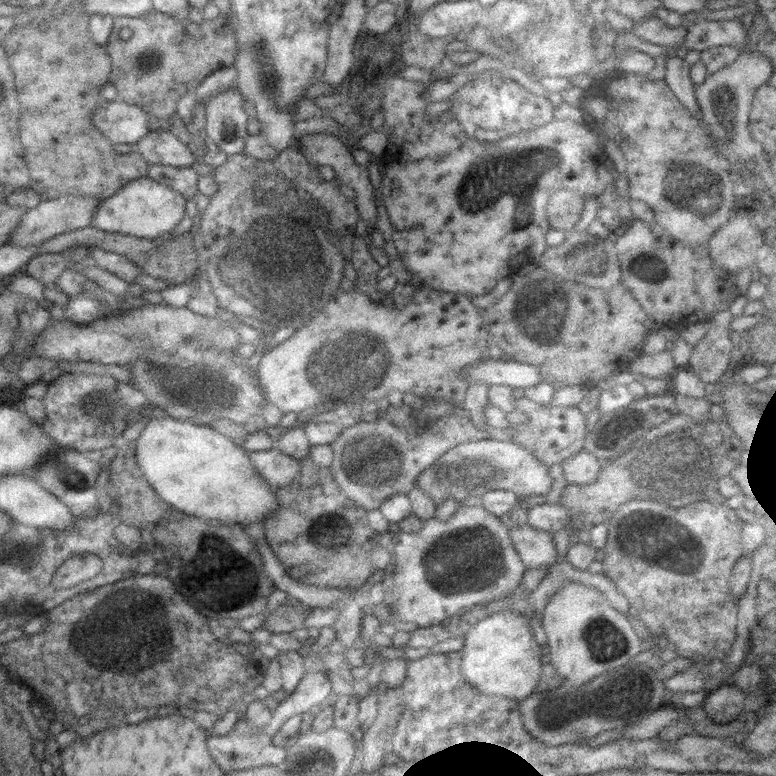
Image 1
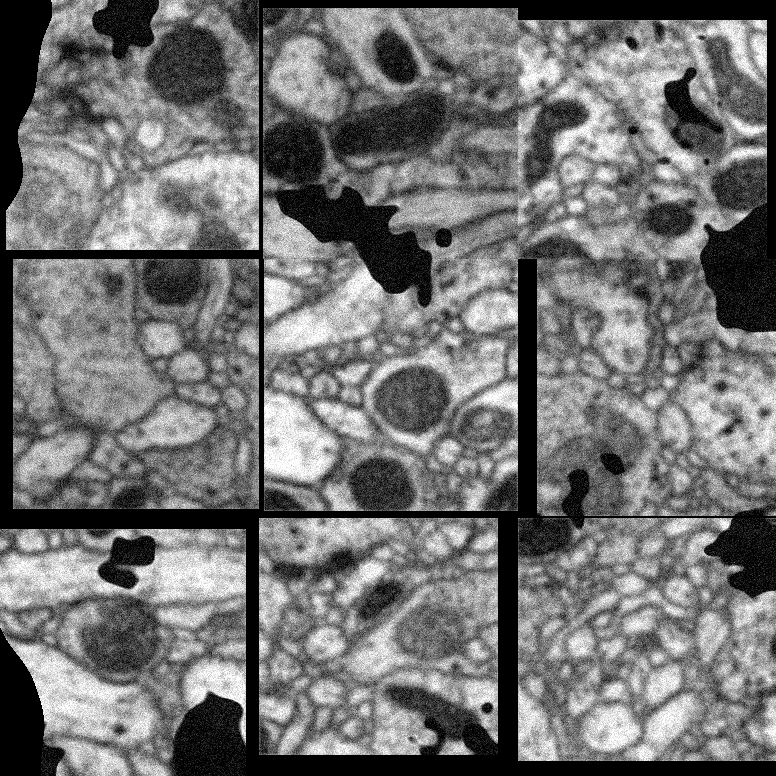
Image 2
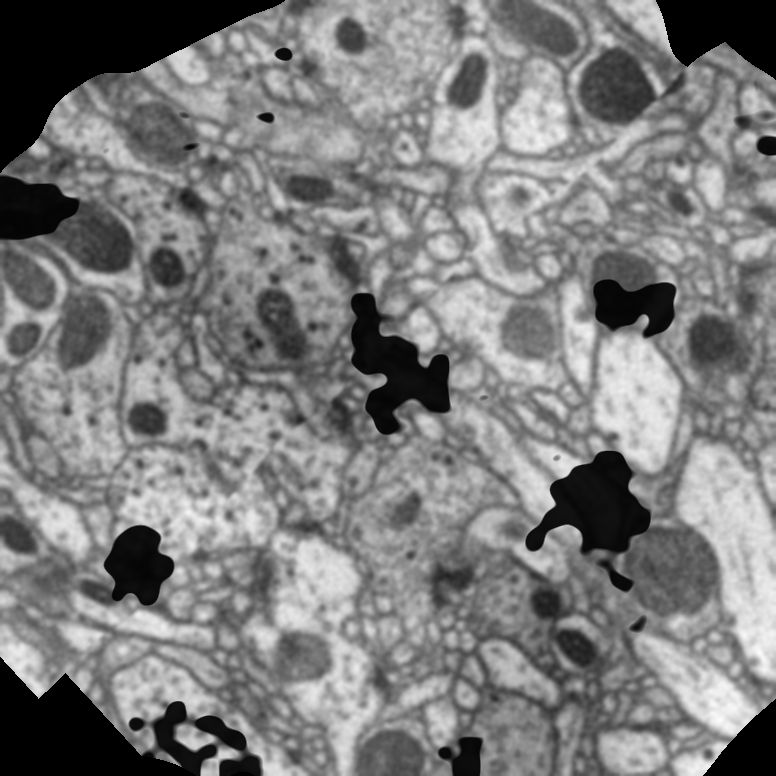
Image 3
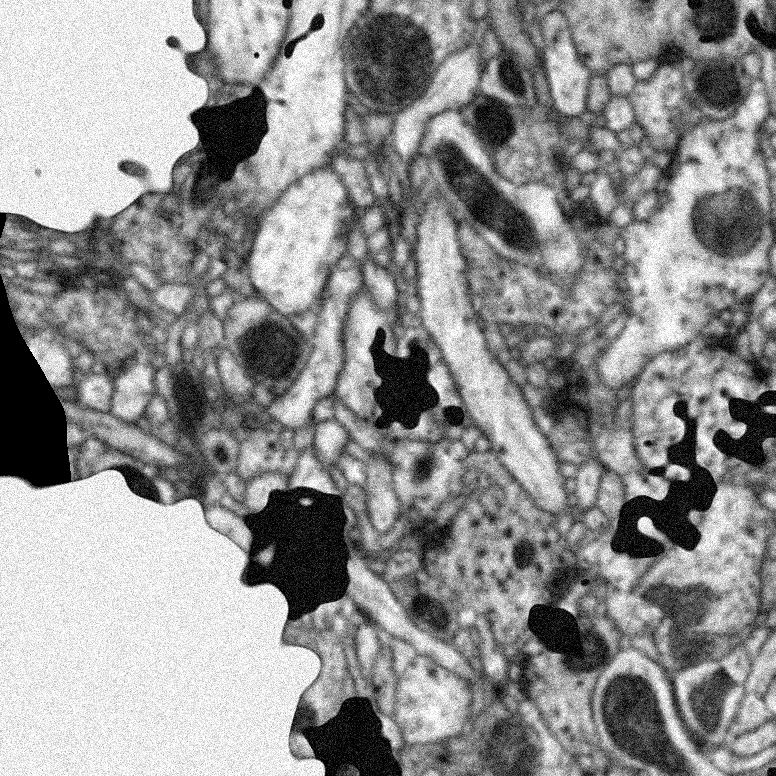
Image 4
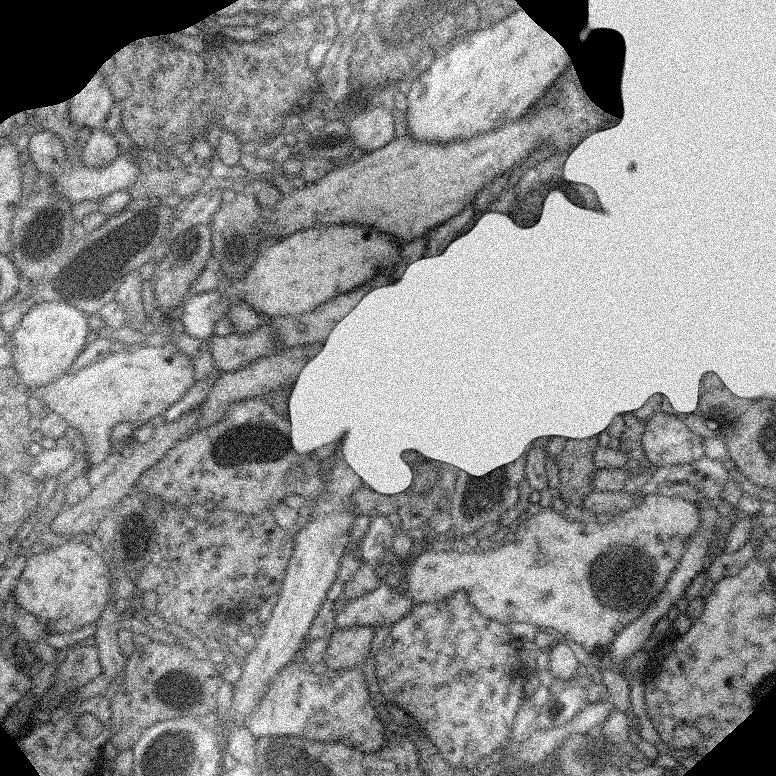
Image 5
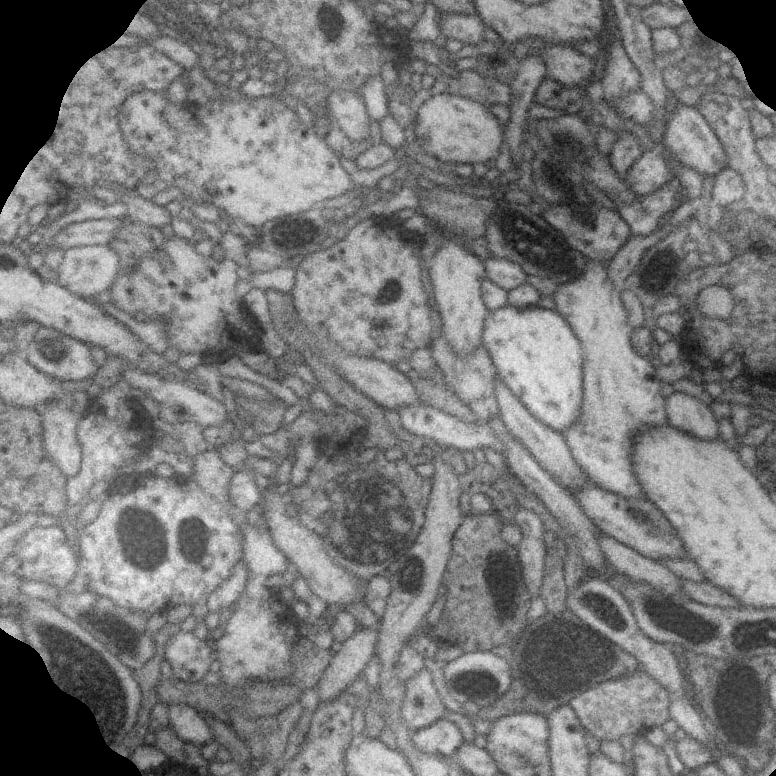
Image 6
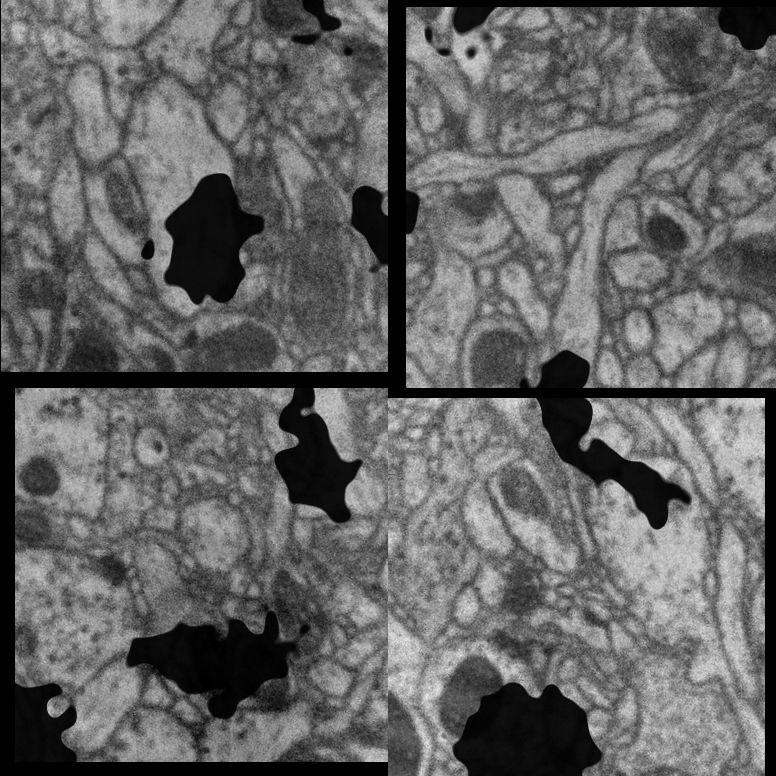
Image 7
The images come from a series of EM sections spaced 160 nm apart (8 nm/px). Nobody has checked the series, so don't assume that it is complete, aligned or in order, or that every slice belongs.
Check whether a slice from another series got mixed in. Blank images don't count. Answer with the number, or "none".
none

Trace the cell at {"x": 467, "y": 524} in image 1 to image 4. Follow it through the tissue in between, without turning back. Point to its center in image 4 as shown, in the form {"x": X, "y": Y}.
{"x": 263, "y": 494}

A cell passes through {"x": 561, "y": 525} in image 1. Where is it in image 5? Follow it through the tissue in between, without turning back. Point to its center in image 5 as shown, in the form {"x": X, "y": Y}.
{"x": 51, "y": 462}

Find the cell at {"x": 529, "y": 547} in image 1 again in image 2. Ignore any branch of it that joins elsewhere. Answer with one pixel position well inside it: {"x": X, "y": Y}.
{"x": 279, "y": 710}

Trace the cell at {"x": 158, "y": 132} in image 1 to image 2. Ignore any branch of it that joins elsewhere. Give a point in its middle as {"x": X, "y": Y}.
{"x": 187, "y": 367}

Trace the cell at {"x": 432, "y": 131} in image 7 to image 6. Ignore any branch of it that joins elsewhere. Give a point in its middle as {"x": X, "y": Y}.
{"x": 188, "y": 725}

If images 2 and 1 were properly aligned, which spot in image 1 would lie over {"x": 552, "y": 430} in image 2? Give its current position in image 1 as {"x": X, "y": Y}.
{"x": 253, "y": 217}

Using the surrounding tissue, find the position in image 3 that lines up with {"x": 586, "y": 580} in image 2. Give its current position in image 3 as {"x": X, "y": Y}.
{"x": 728, "y": 274}

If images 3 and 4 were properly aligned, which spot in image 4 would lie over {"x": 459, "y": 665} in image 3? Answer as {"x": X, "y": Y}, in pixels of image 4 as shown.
{"x": 610, "y": 117}

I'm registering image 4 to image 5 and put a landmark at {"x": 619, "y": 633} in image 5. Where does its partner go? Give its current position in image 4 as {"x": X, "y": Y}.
{"x": 769, "y": 259}

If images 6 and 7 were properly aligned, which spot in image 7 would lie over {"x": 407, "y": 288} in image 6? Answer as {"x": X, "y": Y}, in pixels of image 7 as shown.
{"x": 87, "y": 638}

